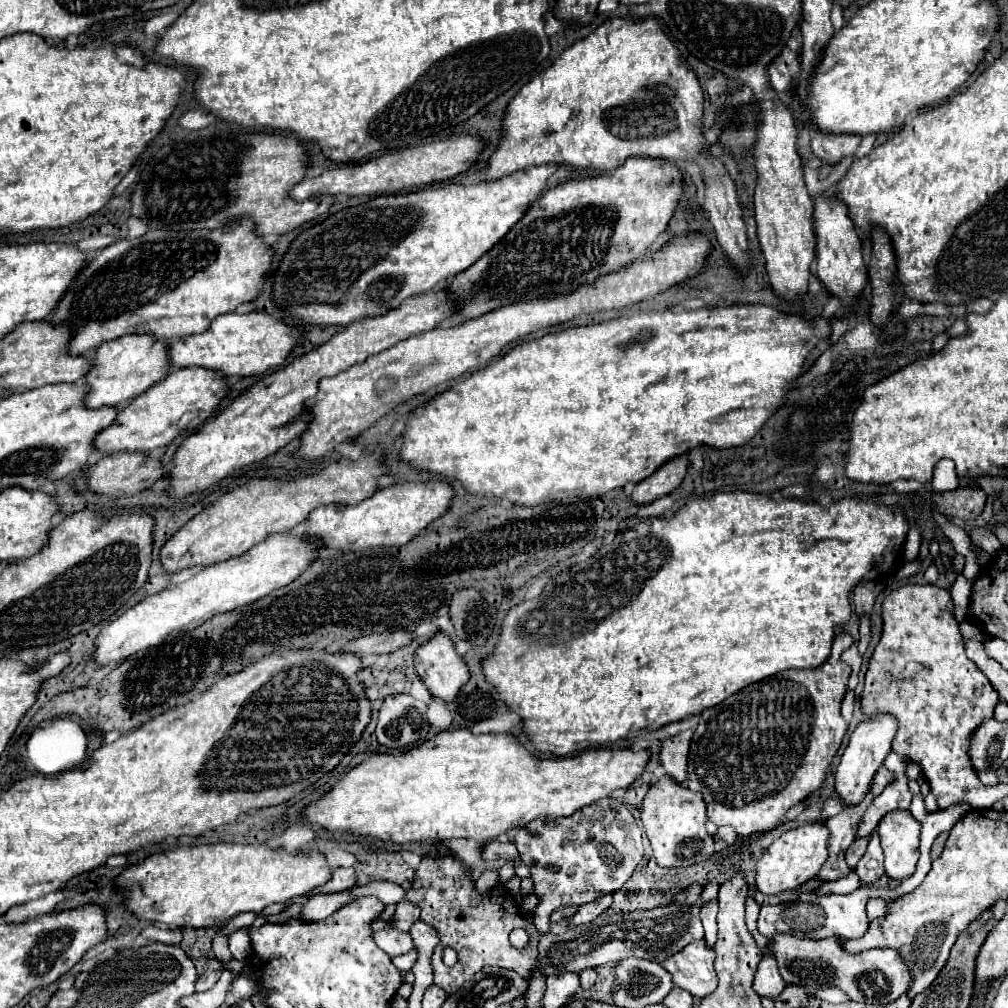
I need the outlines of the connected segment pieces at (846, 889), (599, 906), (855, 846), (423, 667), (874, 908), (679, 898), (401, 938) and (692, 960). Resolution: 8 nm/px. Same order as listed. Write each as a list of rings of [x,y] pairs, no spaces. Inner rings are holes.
[[[852,869],[850,875],[842,875],[842,879],[836,879],[836,881],[828,881],[824,885],[820,885],[816,889],[818,895],[828,895],[828,893],[850,893],[854,889],[860,887],[860,879],[856,875],[856,871]]]
[[[612,895],[600,897],[600,899],[594,901],[594,903],[586,903],[586,905],[578,907],[578,911],[568,919],[568,923],[570,923],[570,925],[582,925],[582,923],[588,923],[588,921],[596,919],[600,913],[604,913],[610,905],[612,905]]]
[[[864,837],[864,839],[856,839],[856,841],[848,847],[848,851],[846,851],[846,863],[848,863],[850,867],[856,867],[858,861],[862,859],[866,847],[868,847],[868,837]]]
[[[436,633],[428,643],[420,645],[414,657],[416,675],[424,681],[432,697],[454,701],[458,691],[468,683],[468,665],[456,653],[448,635]]]
[[[870,899],[868,901],[868,917],[870,919],[882,919],[882,915],[886,915],[888,905],[884,899]]]
[[[694,883],[692,887],[680,891],[678,895],[674,895],[672,899],[674,903],[686,903],[686,905],[698,905],[700,903],[700,885]]]
[[[386,925],[382,931],[378,931],[374,935],[374,939],[376,939],[376,945],[382,947],[390,957],[402,955],[414,947],[410,933],[400,931],[396,927],[390,927],[390,925]]]
[[[694,941],[674,957],[664,961],[664,969],[672,975],[672,983],[690,991],[696,999],[712,993],[718,985],[714,971],[714,953],[706,947],[706,941]]]

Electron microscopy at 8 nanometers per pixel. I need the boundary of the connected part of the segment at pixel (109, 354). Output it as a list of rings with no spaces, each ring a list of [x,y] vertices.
[[[122,335],[122,339],[102,343],[94,353],[92,363],[94,365],[86,375],[86,385],[90,387],[86,405],[96,409],[122,403],[122,407],[126,407],[134,397],[142,395],[170,373],[168,341],[158,343],[158,339],[150,339],[150,335]]]

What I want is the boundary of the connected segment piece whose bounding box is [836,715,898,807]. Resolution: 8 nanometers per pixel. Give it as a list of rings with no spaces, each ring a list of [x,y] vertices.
[[[876,715],[874,719],[868,717],[852,733],[850,743],[844,749],[844,755],[842,755],[840,765],[836,769],[836,793],[838,793],[840,801],[844,803],[844,807],[858,805],[866,797],[866,793],[870,791],[870,783],[872,783],[878,767],[882,765],[882,761],[890,753],[896,727],[898,727],[898,721],[894,717],[890,717],[890,715]]]

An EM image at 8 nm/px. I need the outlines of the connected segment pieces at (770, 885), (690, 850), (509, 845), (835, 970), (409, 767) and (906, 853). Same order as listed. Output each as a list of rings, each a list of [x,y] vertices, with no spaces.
[[[810,823],[810,825],[802,825],[796,829],[784,831],[764,851],[764,855],[758,859],[758,863],[754,867],[756,891],[760,891],[764,895],[776,895],[782,891],[798,889],[802,883],[812,879],[820,871],[824,861],[828,859],[826,843],[828,843],[828,829],[824,827],[824,823]]]
[[[668,775],[658,779],[646,793],[640,809],[644,831],[650,839],[654,857],[660,867],[686,867],[708,861],[714,855],[714,841],[706,833],[706,805],[700,793],[680,787]]]
[[[494,841],[494,843],[488,843],[484,847],[484,861],[492,861],[492,859],[504,859],[504,861],[510,861],[512,865],[516,861],[520,861],[518,857],[518,851],[516,851],[516,845],[512,841]]]
[[[776,933],[770,941],[772,953],[776,957],[780,975],[786,983],[806,985],[814,991],[826,987],[842,989],[852,1001],[878,1003],[878,1007],[896,1001],[900,995],[910,991],[910,967],[894,949],[870,949],[862,953],[848,953],[836,939],[800,939],[788,933]]]
[[[468,729],[444,731],[400,755],[372,755],[368,761],[348,771],[328,795],[310,803],[304,817],[328,831],[352,831],[394,843],[450,839],[476,839],[486,843],[494,837],[504,839],[506,831],[522,827],[536,817],[568,817],[608,797],[616,789],[628,789],[644,773],[648,759],[650,751],[646,749],[586,749],[576,757],[540,759],[524,749],[512,733],[476,735]]]
[[[892,811],[890,815],[884,815],[876,831],[886,855],[886,875],[898,881],[910,877],[916,871],[920,857],[920,823],[908,811]]]

